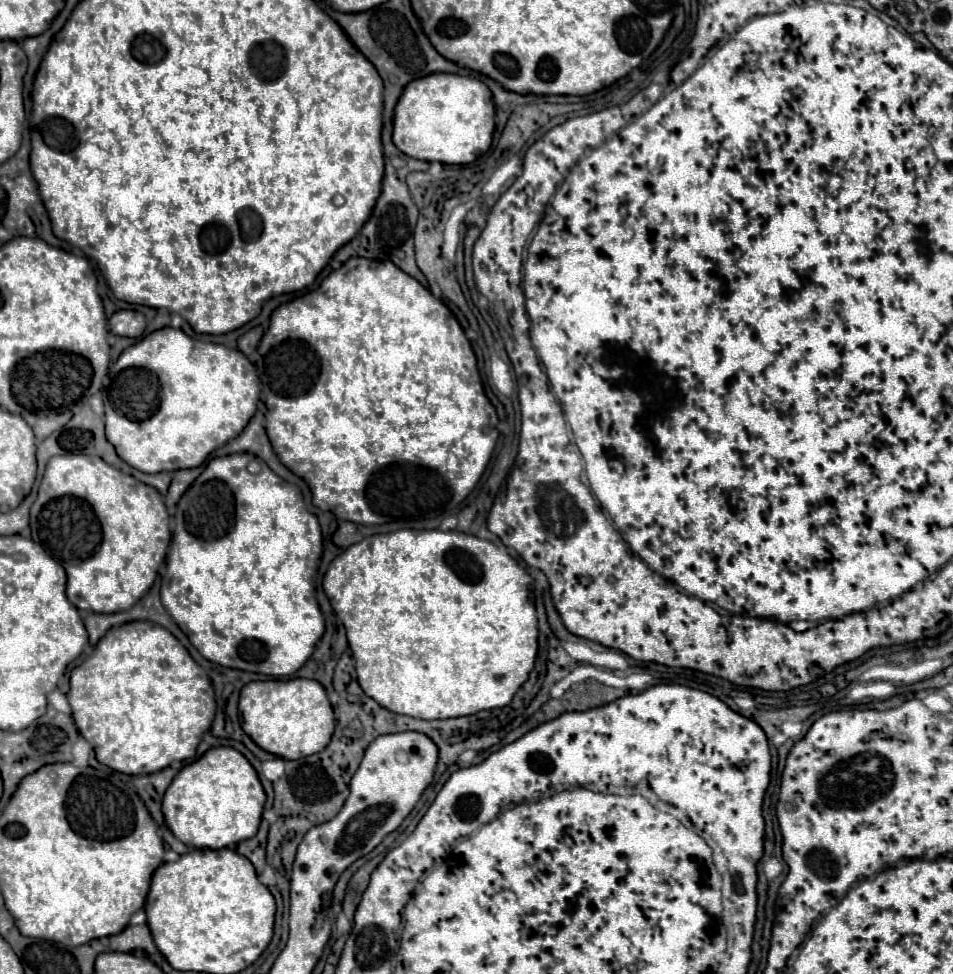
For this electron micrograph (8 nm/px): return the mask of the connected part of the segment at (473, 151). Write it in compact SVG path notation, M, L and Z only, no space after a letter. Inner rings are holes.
M435 72L435 74L423 76L421 80L411 80L405 86L403 96L395 106L395 116L393 116L395 146L403 154L425 162L469 164L489 150L493 140L493 130L495 130L495 104L493 104L491 90L481 80L471 76L459 76L459 74Z

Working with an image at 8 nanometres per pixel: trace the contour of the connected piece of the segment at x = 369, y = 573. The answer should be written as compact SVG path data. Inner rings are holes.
M397 530L385 534L375 534L369 536L357 544L349 546L341 556L337 556L323 578L323 588L327 588L327 596L331 600L331 606L335 614L341 618L345 630L347 630L347 640L352 657L355 658L355 668L357 668L357 680L363 688L363 692L377 700L383 708L395 714L405 714L421 720L439 720L439 718L459 718L459 716L469 716L477 714L481 710L491 710L491 708L503 708L513 700L517 688L529 678L529 672L533 670L535 658L537 658L537 612L535 604L529 598L529 582L531 576L525 572L513 556L507 552L499 550L495 544L489 540L481 540L473 534L457 532L457 530Z

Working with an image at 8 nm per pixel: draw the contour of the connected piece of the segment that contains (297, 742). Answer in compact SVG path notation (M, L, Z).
M307 678L251 682L243 686L238 708L243 732L265 752L285 760L299 760L325 750L335 730L335 714L325 688Z

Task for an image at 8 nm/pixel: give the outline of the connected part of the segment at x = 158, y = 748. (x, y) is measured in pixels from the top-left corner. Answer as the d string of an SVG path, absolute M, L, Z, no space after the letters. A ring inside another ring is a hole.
M137 620L137 622L127 622L127 624L121 624L117 628L111 628L97 644L95 652L83 662L79 664L73 672L71 672L71 690L69 690L69 704L71 704L71 710L73 710L73 720L79 728L79 732L85 736L85 740L93 746L95 754L97 754L97 760L105 766L109 766L111 770L117 770L117 772L123 772L123 774L153 774L153 772L159 772L163 768L167 768L171 762L175 760L191 760L197 752L197 746L201 742L201 736L211 728L211 722L213 722L213 716L215 716L215 694L213 694L213 686L211 686L211 680L207 676L207 672L189 656L189 652L185 650L185 646L163 626L155 624L155 622L147 622L147 620Z

